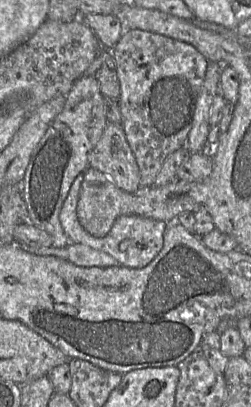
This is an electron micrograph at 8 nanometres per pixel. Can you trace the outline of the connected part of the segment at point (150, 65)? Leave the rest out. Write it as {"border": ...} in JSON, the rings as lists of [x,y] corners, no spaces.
{"border":[[[125,29],[111,53],[120,84],[119,107],[126,138],[140,170],[141,189],[150,188],[169,155],[186,145],[208,61],[190,44],[139,29]]]}

